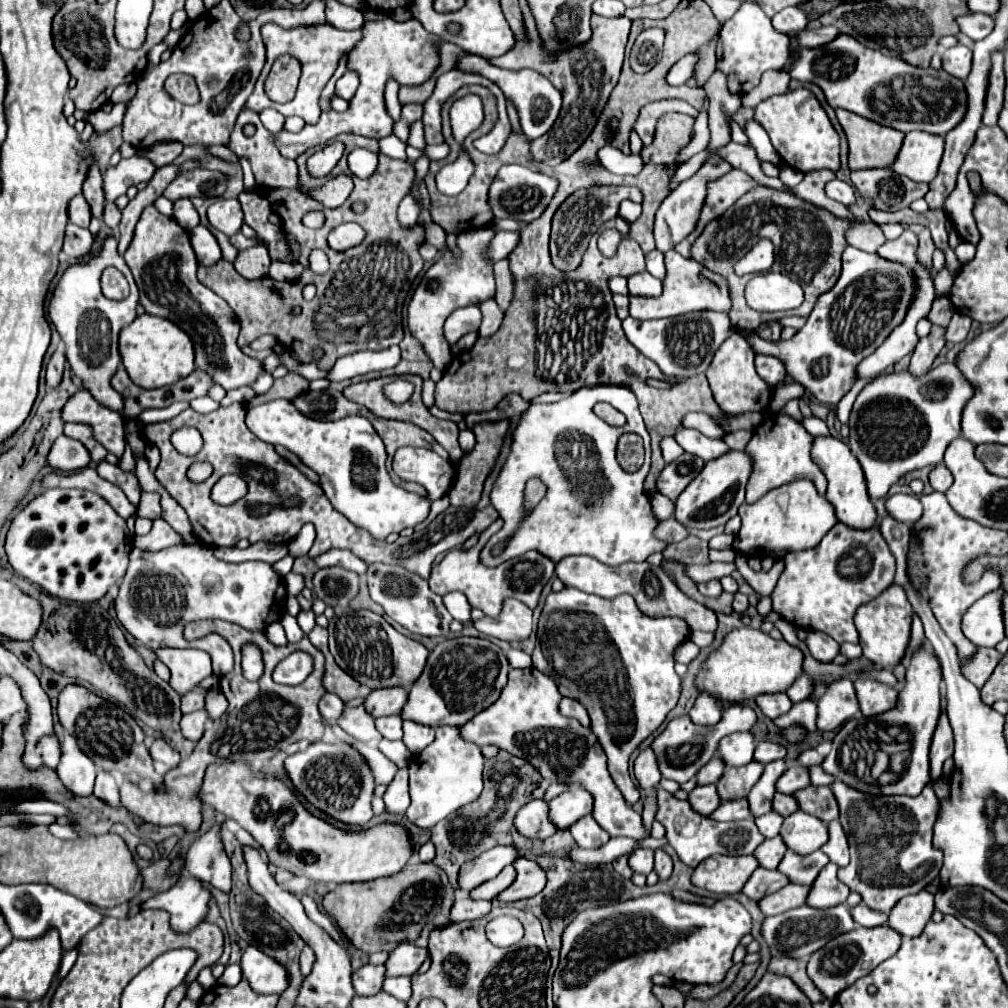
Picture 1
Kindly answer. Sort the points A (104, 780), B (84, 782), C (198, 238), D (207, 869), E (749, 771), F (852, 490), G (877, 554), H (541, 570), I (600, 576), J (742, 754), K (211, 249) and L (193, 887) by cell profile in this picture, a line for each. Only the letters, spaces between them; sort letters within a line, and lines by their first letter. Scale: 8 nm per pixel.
A
B
C K
D
E
F
G
H
I
J
L

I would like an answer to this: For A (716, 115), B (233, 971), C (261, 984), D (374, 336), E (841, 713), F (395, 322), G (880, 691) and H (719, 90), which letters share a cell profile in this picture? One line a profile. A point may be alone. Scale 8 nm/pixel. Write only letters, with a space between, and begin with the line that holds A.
A H
B
C
D F
E
G

